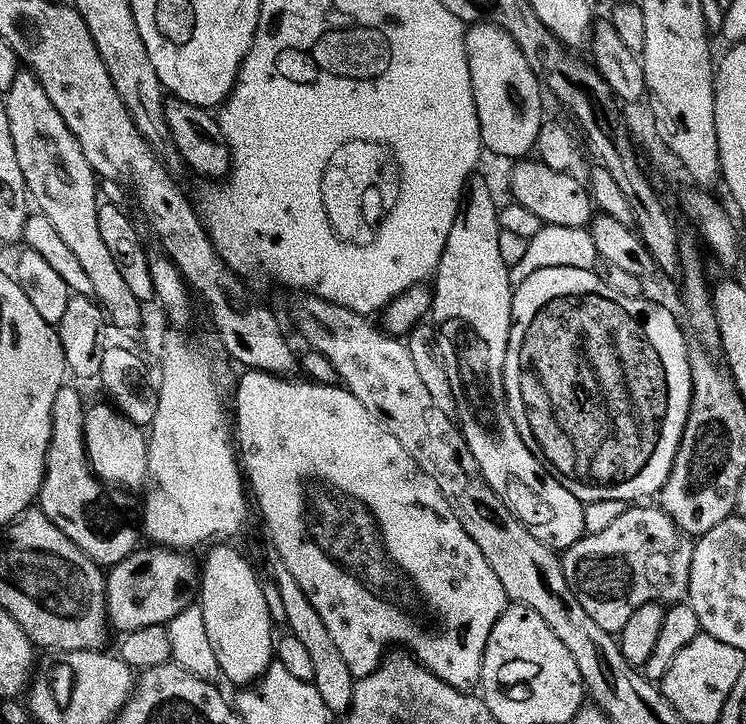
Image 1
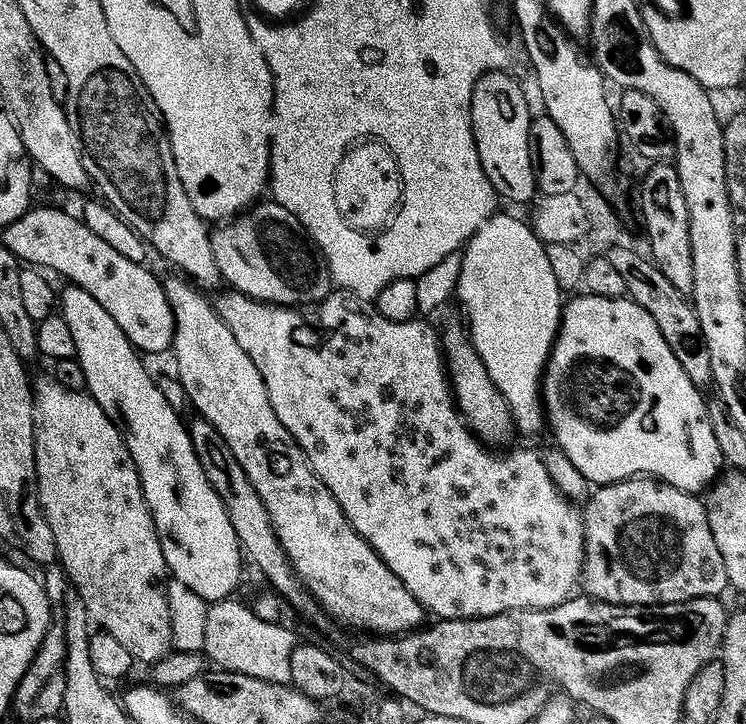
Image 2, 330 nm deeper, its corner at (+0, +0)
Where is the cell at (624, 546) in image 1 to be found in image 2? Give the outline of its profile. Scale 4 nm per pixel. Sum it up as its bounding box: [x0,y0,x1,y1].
[582,478,729,604]

